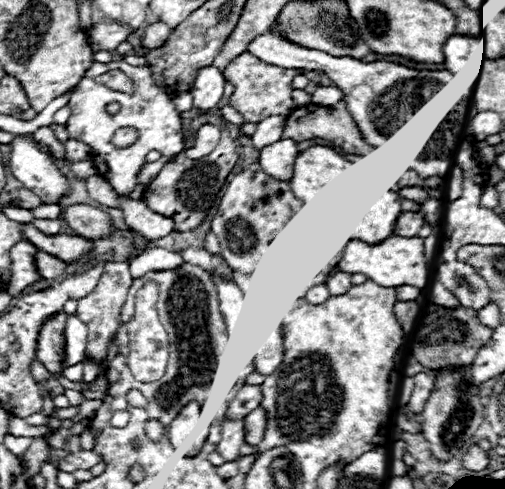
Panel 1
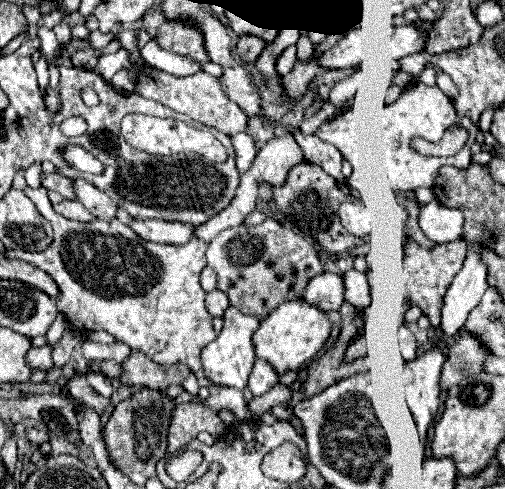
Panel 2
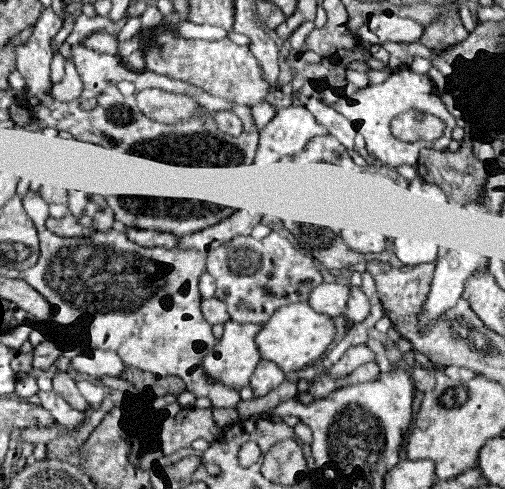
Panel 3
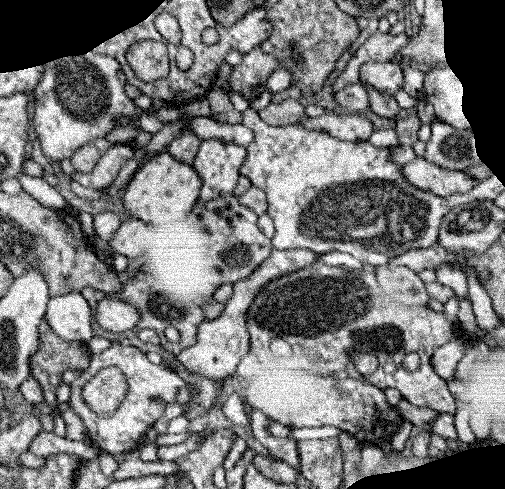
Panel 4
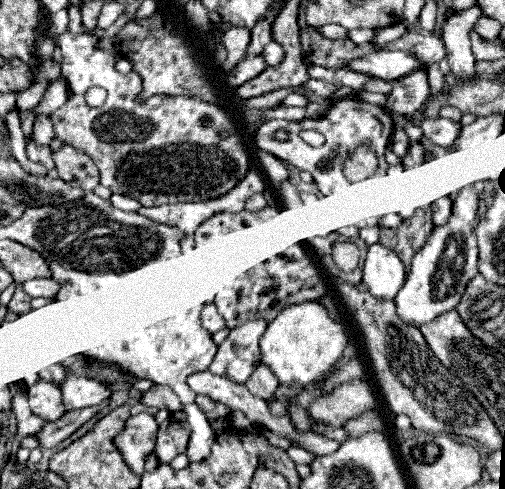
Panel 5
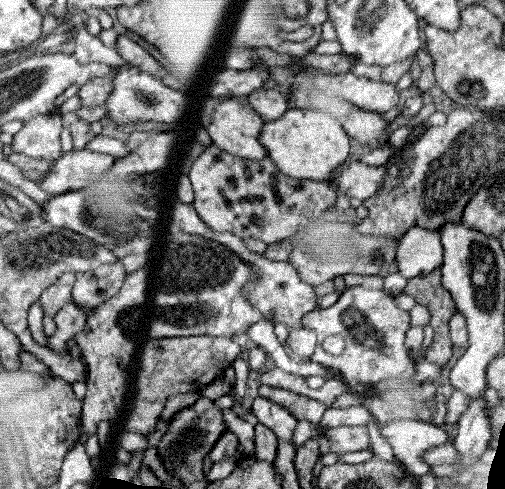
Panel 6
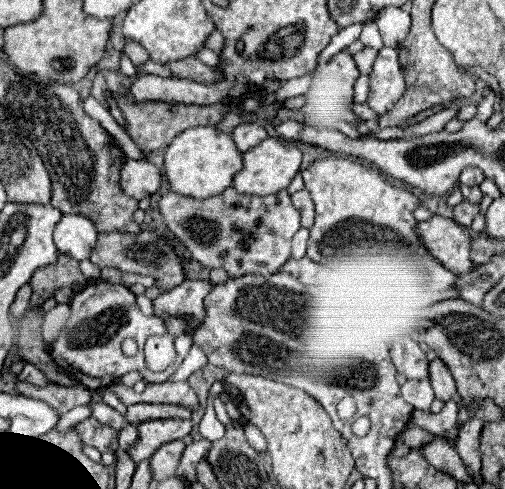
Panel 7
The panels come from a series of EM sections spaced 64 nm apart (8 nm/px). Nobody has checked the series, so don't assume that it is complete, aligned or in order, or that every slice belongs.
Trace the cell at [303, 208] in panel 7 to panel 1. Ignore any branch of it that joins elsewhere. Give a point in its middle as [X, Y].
[340, 282]

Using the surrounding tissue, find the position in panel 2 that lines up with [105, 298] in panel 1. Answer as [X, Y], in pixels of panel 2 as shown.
[208, 102]

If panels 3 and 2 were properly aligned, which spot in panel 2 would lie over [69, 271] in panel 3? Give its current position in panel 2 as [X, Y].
[80, 255]

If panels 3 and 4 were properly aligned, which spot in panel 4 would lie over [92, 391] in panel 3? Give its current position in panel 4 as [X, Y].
[351, 97]

